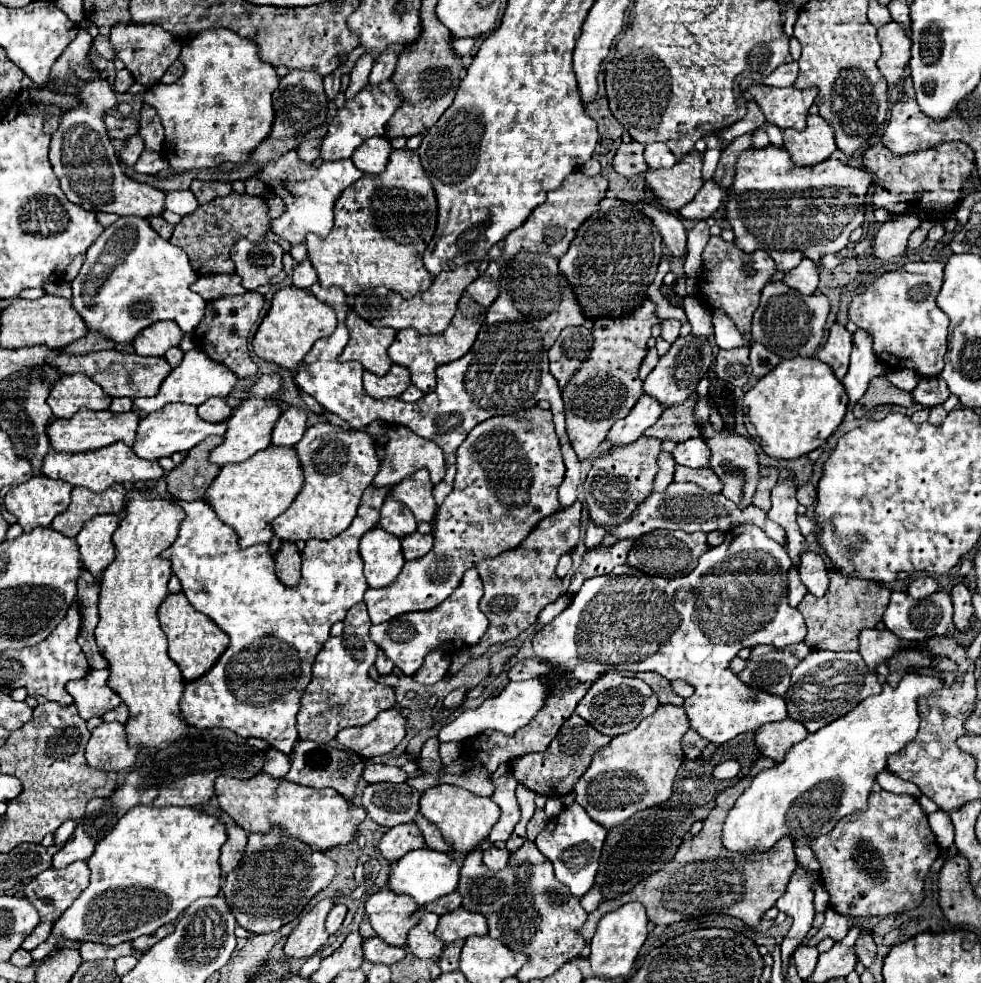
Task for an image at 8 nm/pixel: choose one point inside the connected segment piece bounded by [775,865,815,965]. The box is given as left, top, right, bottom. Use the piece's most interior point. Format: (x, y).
(797, 901)

